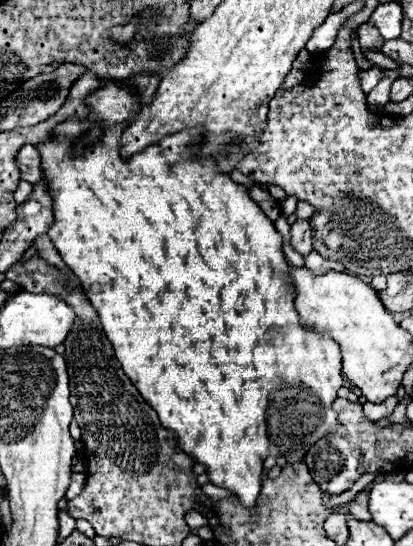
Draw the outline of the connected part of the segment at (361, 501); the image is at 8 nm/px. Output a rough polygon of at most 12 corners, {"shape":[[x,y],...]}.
{"shape":[[360,491],[350,501],[350,513],[360,521],[370,521],[368,497]]}

